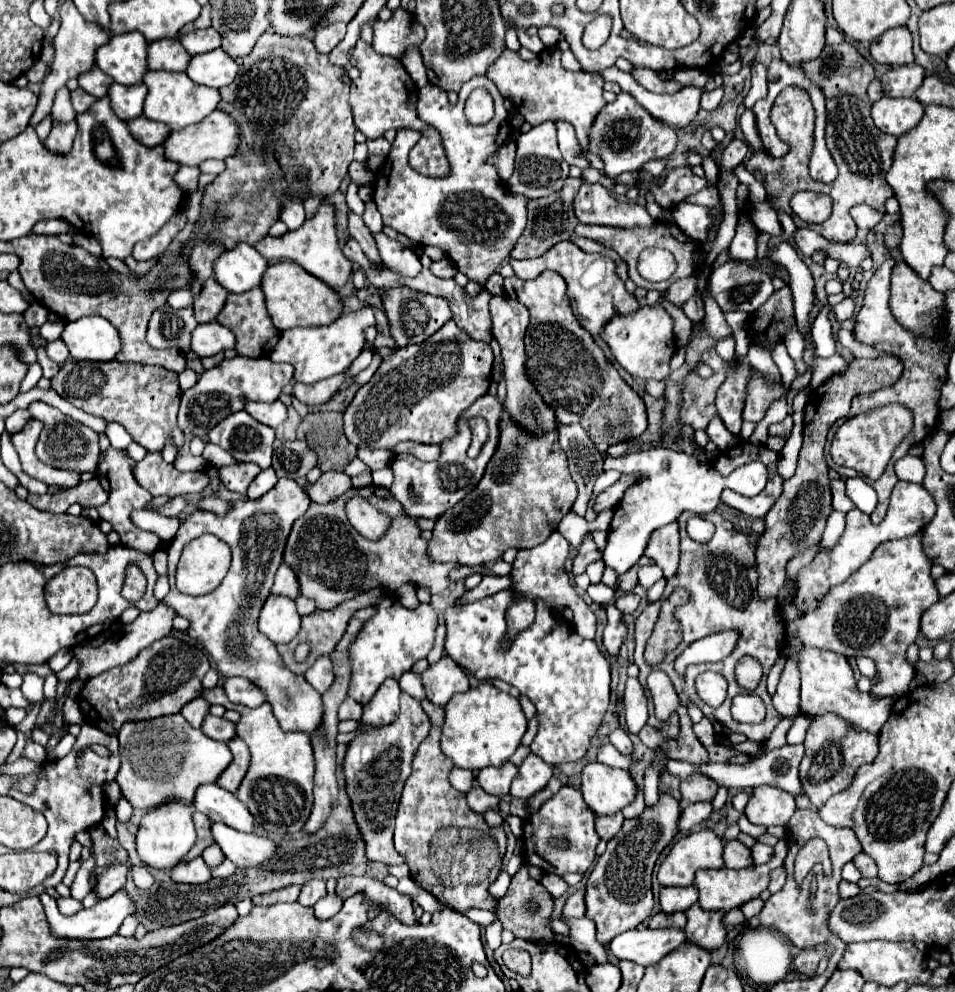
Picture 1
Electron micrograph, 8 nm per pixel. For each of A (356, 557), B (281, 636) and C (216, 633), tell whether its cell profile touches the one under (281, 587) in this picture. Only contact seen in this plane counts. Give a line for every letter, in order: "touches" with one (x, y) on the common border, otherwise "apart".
A: touches (295, 574)
B: touches (283, 595)
C: touches (274, 576)

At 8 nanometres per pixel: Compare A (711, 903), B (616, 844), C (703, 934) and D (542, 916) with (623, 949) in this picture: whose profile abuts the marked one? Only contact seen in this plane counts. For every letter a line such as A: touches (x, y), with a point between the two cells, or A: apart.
A: apart
B: touches (621, 933)
C: touches (685, 934)
D: apart

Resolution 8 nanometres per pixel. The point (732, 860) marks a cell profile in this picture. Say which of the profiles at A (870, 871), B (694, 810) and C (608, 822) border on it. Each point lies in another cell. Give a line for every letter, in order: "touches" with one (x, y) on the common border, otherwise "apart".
A: apart
B: apart
C: apart

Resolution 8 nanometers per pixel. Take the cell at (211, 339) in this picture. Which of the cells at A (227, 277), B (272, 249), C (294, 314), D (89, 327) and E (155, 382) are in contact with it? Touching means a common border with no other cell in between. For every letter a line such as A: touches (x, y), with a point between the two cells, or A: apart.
A: apart
B: apart
C: apart
D: apart
E: apart

